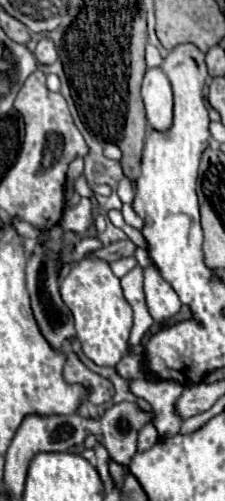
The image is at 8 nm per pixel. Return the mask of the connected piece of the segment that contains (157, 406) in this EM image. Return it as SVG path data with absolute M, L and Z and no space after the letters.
M134 379L130 385L132 393L146 399L154 409L154 421L160 437L172 437L180 431L182 417L176 413L176 399L180 399L184 387L172 379L160 379L156 383L146 383L144 379Z

